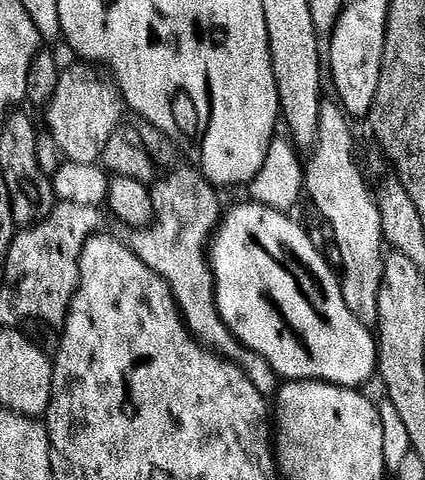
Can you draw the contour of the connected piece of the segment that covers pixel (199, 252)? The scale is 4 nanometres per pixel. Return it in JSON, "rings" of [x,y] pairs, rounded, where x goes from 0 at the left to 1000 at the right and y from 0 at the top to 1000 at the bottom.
{"rings":[[[431,344],[398,358],[386,373],[355,390],[365,429],[365,460],[353,473],[306,483],[304,510],[360,569],[369,569],[402,598],[421,648],[440,671],[440,683],[475,723],[506,733],[541,756],[555,756],[595,794],[605,819],[624,827],[654,825],[661,785],[614,735],[586,727],[539,685],[515,650],[506,625],[506,567],[496,556],[492,517],[529,446],[515,425],[518,400],[506,383],[449,344]]]}

